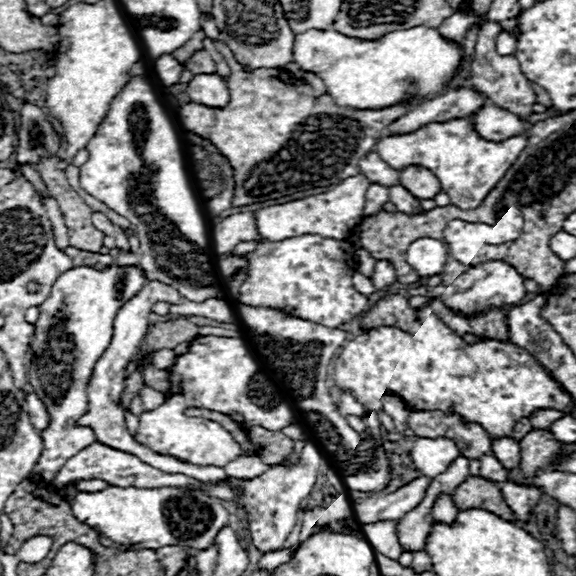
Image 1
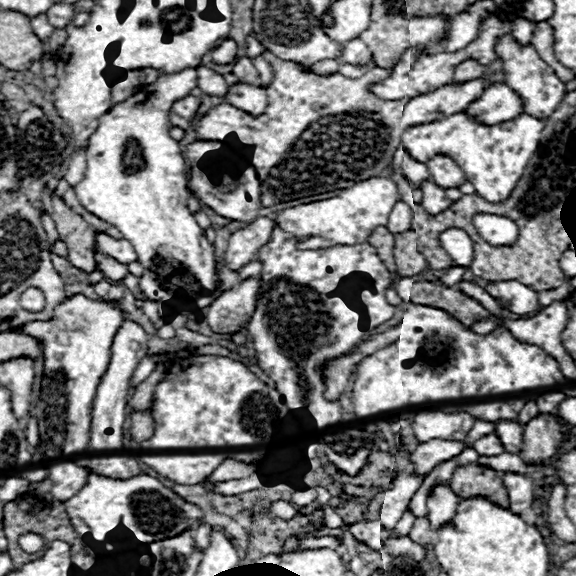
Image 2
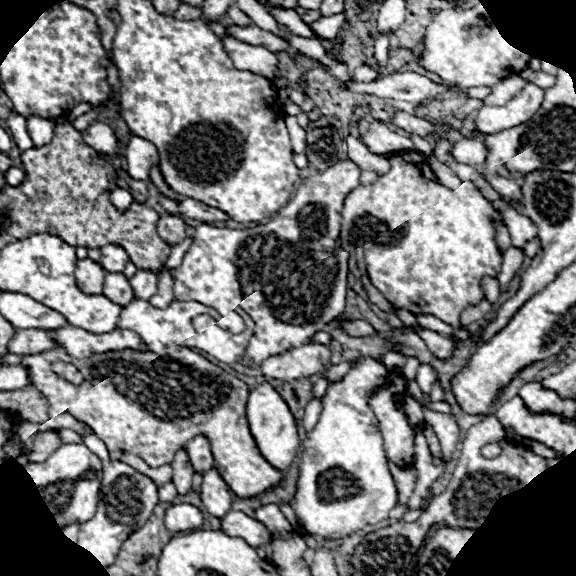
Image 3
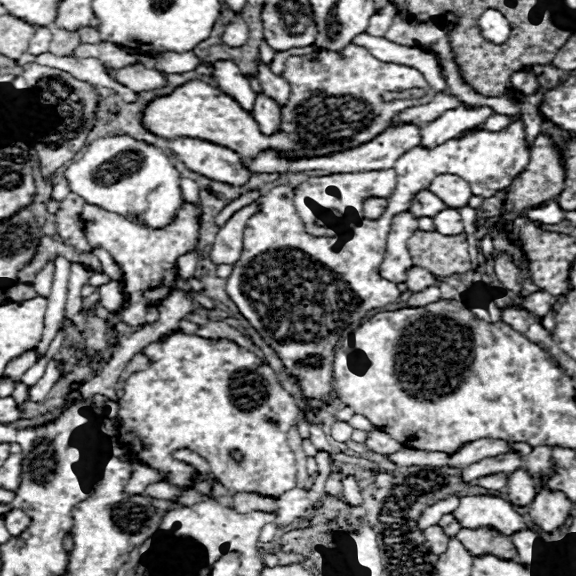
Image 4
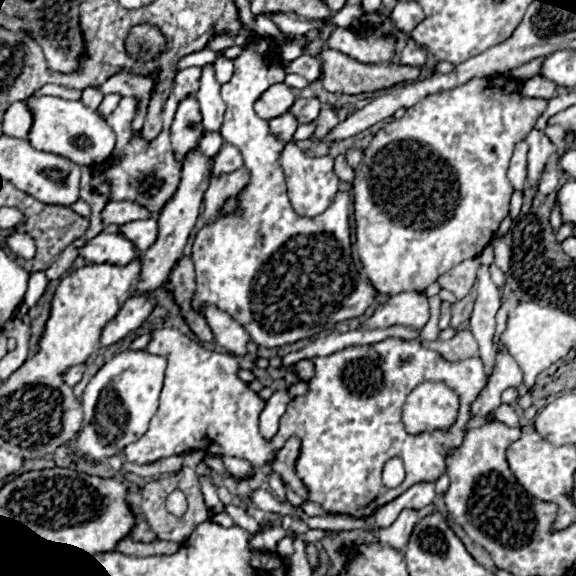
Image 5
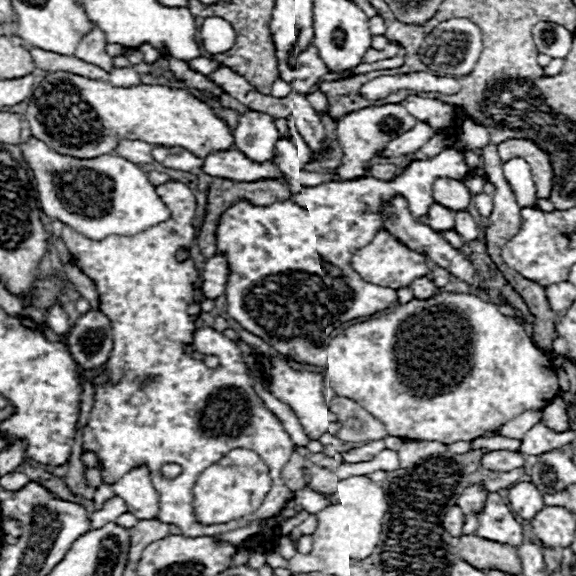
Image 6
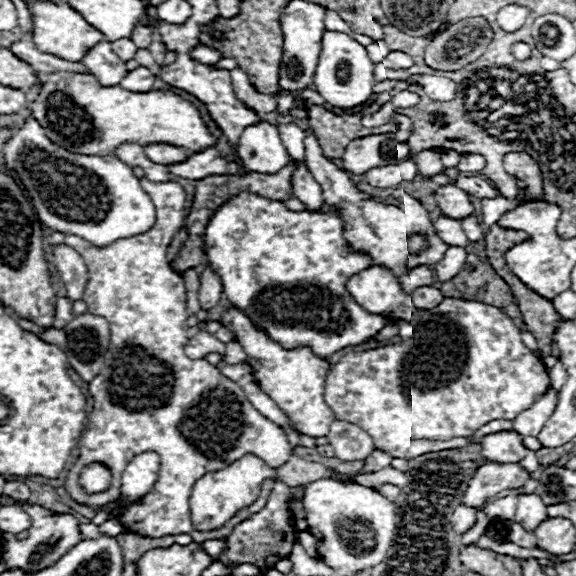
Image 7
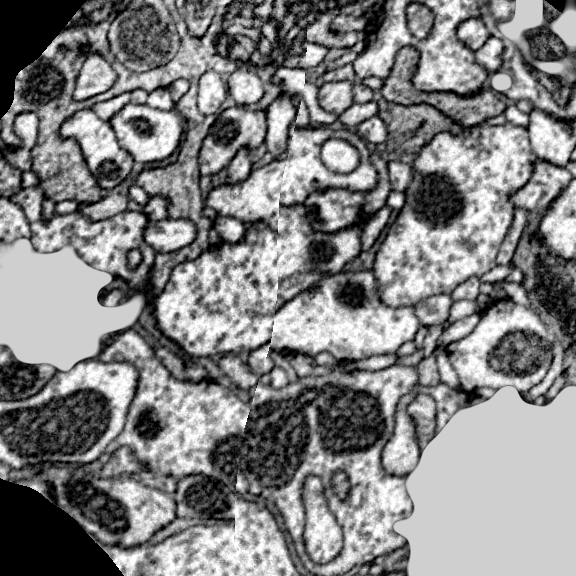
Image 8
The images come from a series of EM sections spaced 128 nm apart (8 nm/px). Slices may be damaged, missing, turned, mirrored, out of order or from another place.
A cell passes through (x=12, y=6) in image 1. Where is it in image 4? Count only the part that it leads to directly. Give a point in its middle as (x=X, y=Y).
(x=10, y=37)

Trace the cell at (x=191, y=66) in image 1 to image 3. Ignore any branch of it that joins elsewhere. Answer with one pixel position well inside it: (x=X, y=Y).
(x=183, y=471)

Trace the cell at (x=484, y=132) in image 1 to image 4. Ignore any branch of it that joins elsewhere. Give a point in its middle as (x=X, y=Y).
(x=453, y=123)

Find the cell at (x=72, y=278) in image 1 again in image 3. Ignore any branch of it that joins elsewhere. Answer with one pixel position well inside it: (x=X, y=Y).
(x=573, y=307)

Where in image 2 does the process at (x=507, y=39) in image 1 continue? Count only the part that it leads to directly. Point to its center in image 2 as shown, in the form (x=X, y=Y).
(x=522, y=29)

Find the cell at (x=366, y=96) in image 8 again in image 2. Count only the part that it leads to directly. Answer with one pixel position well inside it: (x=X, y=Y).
(x=434, y=200)

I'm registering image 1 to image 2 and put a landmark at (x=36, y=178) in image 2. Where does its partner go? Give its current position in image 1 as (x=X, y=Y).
(x=40, y=165)

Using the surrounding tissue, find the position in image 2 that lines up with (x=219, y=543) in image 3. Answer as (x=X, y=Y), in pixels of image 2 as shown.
(x=188, y=54)

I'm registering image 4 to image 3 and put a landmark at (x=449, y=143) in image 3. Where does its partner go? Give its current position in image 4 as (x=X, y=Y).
(x=249, y=511)

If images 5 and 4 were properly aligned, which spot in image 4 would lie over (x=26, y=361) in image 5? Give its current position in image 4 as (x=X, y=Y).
(x=112, y=80)

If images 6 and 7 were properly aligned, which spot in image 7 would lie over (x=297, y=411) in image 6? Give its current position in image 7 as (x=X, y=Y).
(x=297, y=411)

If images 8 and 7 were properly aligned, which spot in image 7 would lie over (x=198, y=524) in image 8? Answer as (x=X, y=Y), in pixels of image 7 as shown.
(x=57, y=357)

